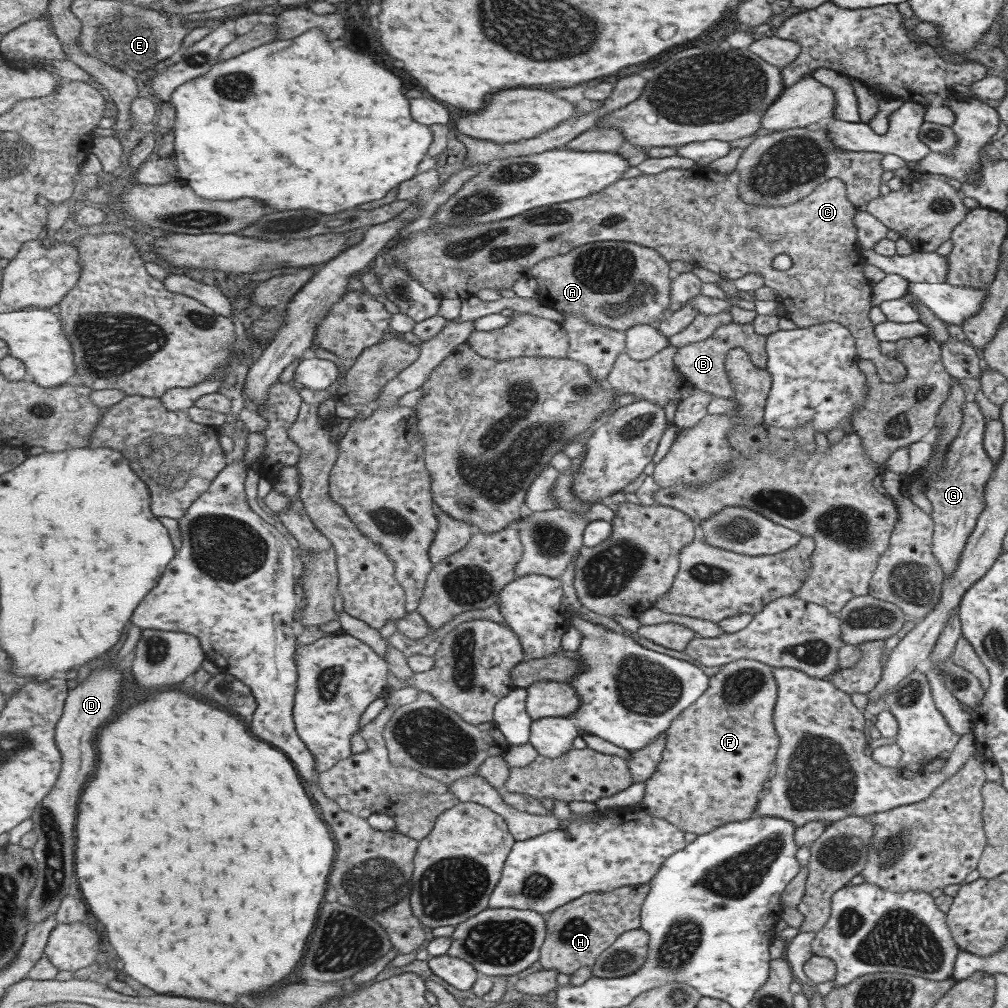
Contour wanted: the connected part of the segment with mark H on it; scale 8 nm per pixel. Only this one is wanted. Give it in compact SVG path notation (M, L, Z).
M645 883L620 886L608 893L587 893L576 901L554 910L547 917L548 933L540 950L539 962L542 968L571 975L579 968L593 966L621 933L638 928L644 898L649 889L650 886Z

